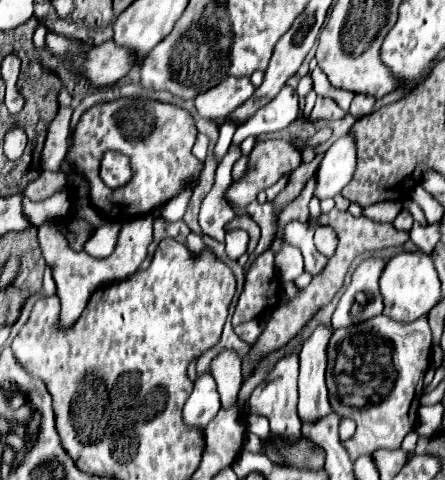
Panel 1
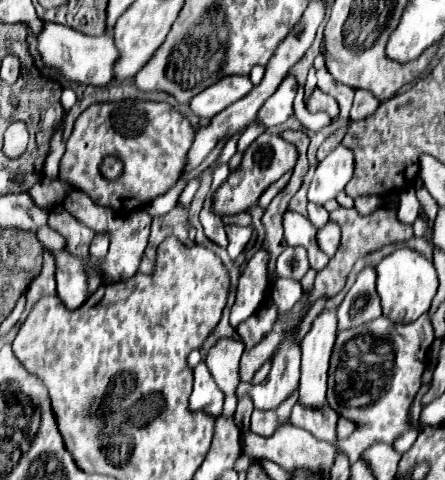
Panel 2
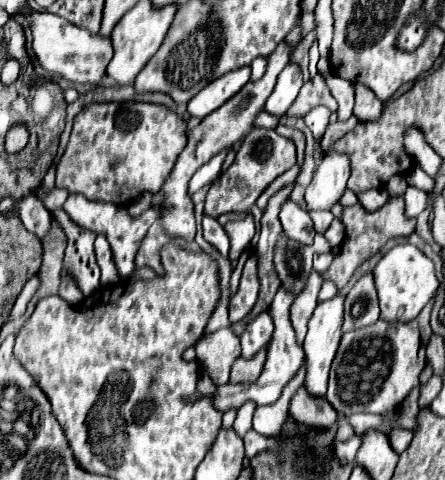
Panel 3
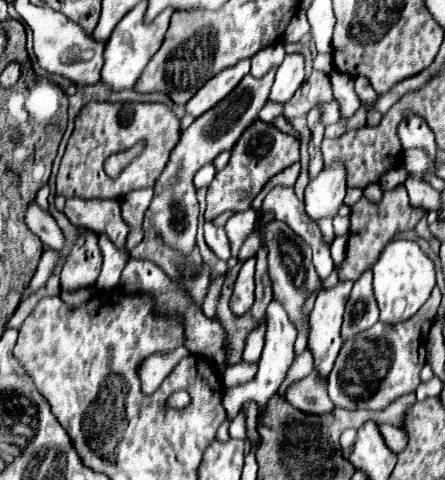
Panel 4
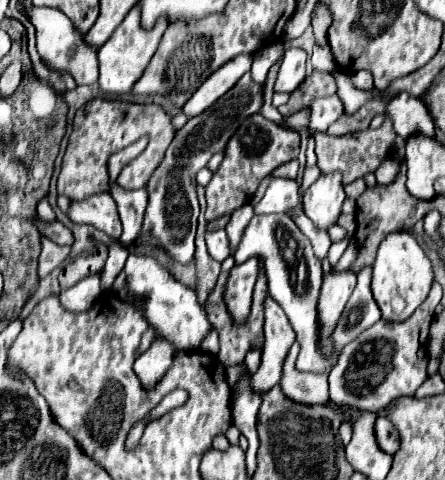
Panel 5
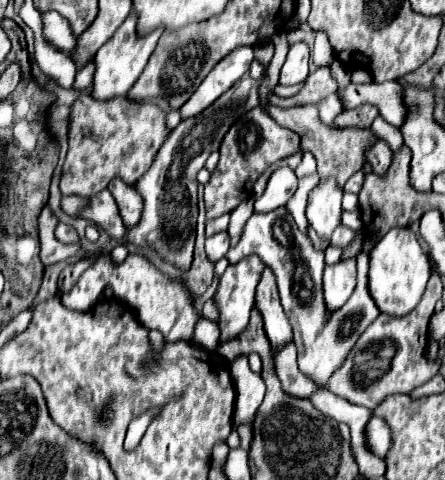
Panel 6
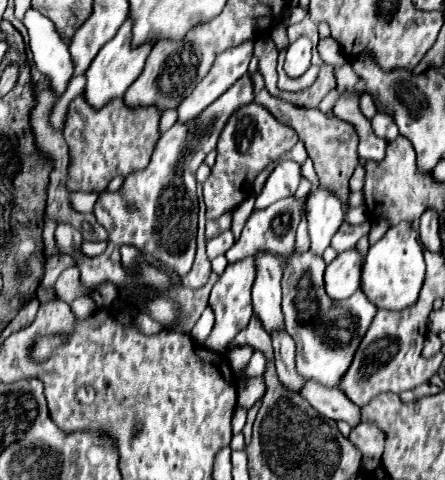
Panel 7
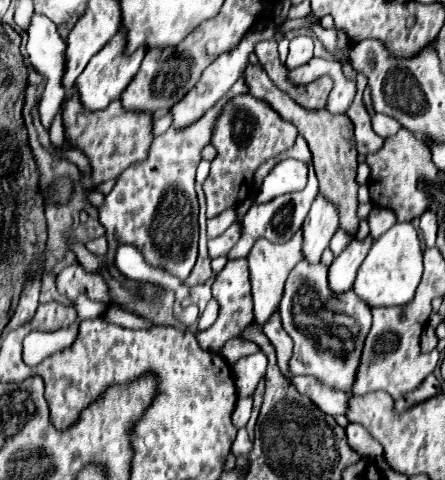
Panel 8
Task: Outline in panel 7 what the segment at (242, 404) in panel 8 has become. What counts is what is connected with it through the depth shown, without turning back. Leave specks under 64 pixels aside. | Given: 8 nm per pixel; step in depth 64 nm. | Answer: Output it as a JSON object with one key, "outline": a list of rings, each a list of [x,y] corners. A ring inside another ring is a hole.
{"outline":[[[237,407],[232,417],[232,432],[233,434],[240,433],[246,424],[247,410],[242,407]]]}

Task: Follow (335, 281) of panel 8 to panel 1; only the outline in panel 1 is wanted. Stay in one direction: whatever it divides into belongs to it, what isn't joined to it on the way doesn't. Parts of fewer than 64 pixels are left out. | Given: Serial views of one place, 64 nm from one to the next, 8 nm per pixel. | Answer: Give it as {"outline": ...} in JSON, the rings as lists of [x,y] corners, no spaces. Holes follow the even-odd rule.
{"outline":[[[318,324],[312,336],[302,344],[300,350],[300,376],[298,376],[298,416],[306,422],[318,420],[332,412],[326,390],[326,362],[328,342],[332,336],[330,324]]]}

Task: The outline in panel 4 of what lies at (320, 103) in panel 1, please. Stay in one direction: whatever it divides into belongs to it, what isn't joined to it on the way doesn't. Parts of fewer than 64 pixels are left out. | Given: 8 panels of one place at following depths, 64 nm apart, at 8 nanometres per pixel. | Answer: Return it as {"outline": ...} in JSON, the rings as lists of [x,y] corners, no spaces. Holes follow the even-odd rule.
{"outline":[[[312,72],[294,96],[284,104],[284,118],[292,120],[298,116],[306,116],[316,104],[332,100],[332,84],[330,78],[322,72]]]}

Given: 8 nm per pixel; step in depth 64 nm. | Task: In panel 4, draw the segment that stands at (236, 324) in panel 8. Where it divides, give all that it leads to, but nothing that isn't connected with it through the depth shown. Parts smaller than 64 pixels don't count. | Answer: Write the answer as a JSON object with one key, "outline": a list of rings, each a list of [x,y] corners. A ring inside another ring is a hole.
{"outline":[[[248,258],[242,264],[238,278],[234,282],[232,296],[230,296],[230,310],[236,316],[246,314],[254,302],[254,266],[256,266],[256,258]]]}

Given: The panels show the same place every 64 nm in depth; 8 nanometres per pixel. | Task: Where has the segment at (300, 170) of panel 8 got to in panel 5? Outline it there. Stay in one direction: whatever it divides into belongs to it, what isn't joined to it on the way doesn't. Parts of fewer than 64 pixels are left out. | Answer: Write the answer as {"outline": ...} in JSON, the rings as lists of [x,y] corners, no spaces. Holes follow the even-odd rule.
{"outline":[[[274,176],[264,198],[254,206],[254,212],[256,214],[286,212],[294,204],[298,204],[298,182],[294,178]]]}

